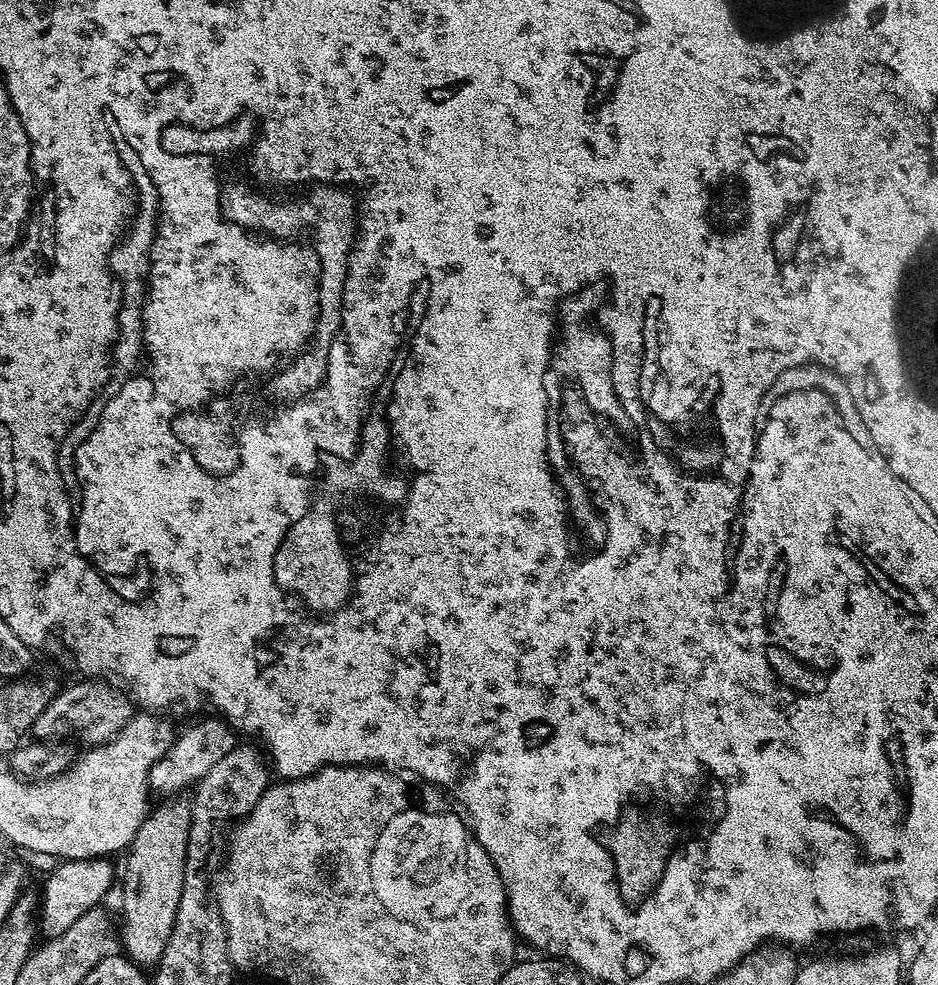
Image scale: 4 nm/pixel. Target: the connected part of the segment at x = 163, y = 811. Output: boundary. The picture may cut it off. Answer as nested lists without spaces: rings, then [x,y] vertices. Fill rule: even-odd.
[[[172,798],[162,808],[156,807],[142,822],[124,860],[124,897],[120,908],[124,911],[124,925],[120,928],[123,955],[133,964],[159,965],[172,933],[178,902],[182,902],[182,882],[186,870],[186,846],[192,821],[192,805],[187,799]]]

